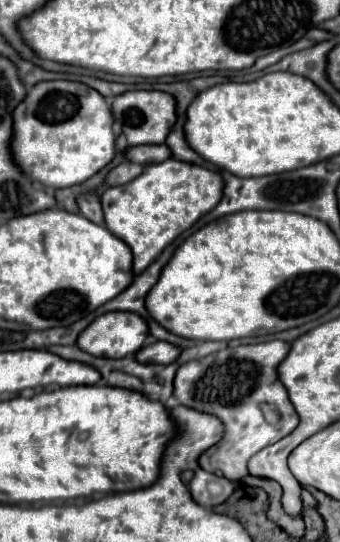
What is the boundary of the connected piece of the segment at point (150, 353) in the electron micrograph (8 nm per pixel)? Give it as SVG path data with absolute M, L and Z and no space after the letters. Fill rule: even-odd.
M156 341L150 345L144 345L134 357L140 363L160 363L166 365L170 361L174 361L174 357L178 357L180 349L176 345L170 345L166 341Z

